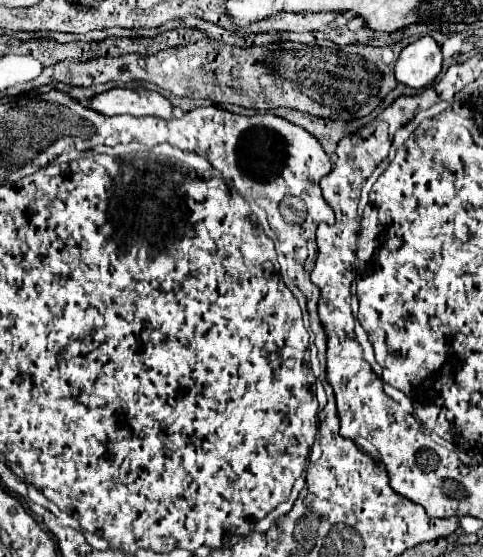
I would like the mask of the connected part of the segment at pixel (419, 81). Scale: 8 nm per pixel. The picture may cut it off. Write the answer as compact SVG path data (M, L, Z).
M425 35L401 51L395 63L395 77L397 81L419 89L441 73L441 65L443 53L439 43L431 35Z

